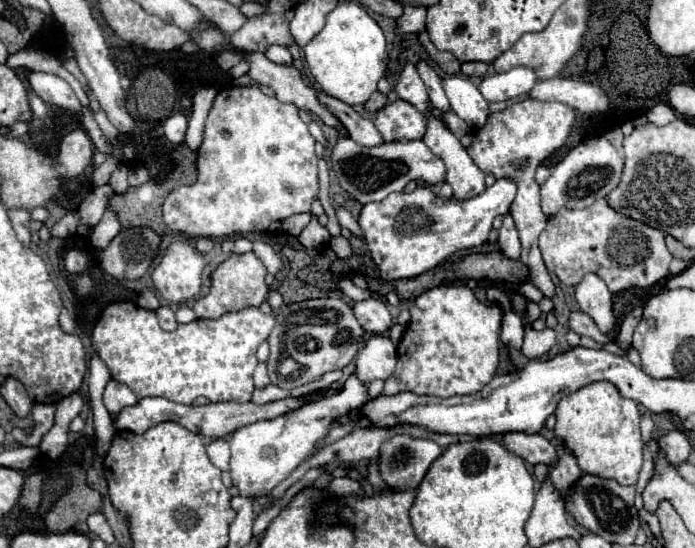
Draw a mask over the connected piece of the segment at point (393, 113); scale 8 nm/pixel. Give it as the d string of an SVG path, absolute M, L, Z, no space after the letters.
M397 99L391 105L385 105L377 117L375 127L389 141L411 141L421 139L425 133L425 117L411 103Z

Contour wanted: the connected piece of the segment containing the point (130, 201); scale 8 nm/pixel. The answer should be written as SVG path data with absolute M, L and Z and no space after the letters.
M147 181L139 187L127 189L123 195L113 193L107 205L119 217L119 223L123 227L151 227L157 233L167 233L167 225L161 217L161 205L165 197L167 189L163 189L161 183Z

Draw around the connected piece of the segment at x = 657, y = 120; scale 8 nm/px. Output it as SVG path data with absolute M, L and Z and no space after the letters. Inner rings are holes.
M659 103L659 105L655 105L655 107L651 107L651 109L647 111L647 119L649 119L653 125L667 125L667 123L671 123L675 117L677 117L675 111L673 111L667 103Z

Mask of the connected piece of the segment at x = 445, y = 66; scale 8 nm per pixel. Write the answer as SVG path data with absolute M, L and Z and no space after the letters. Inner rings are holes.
M426 31L418 33L418 38L426 53L429 53L429 57L431 57L435 63L439 63L439 67L441 67L445 73L449 73L449 75L457 75L457 73L459 73L461 63L455 59L453 53L437 50L430 41Z

